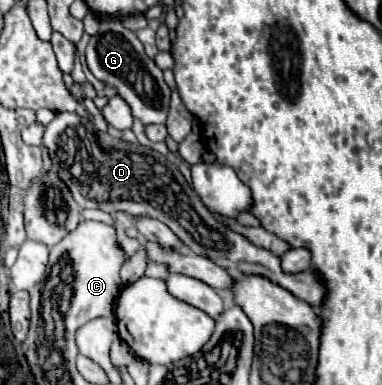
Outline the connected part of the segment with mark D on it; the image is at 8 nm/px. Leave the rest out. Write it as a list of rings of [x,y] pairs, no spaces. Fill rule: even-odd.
[[[58,113],[46,127],[42,145],[48,149],[56,173],[60,173],[60,179],[68,185],[80,207],[102,209],[110,215],[122,211],[128,217],[156,217],[166,223],[196,255],[208,257],[216,265],[248,277],[268,277],[270,281],[276,281],[276,285],[284,285],[284,289],[288,289],[294,297],[300,297],[300,301],[308,301],[308,305],[320,309],[320,301],[324,301],[324,285],[320,285],[322,277],[316,269],[296,273],[296,277],[292,277],[292,273],[284,273],[280,269],[278,255],[250,243],[242,233],[236,233],[220,223],[200,197],[196,197],[196,191],[186,183],[178,167],[158,151],[112,137],[106,131],[96,129],[90,119],[74,113]]]

